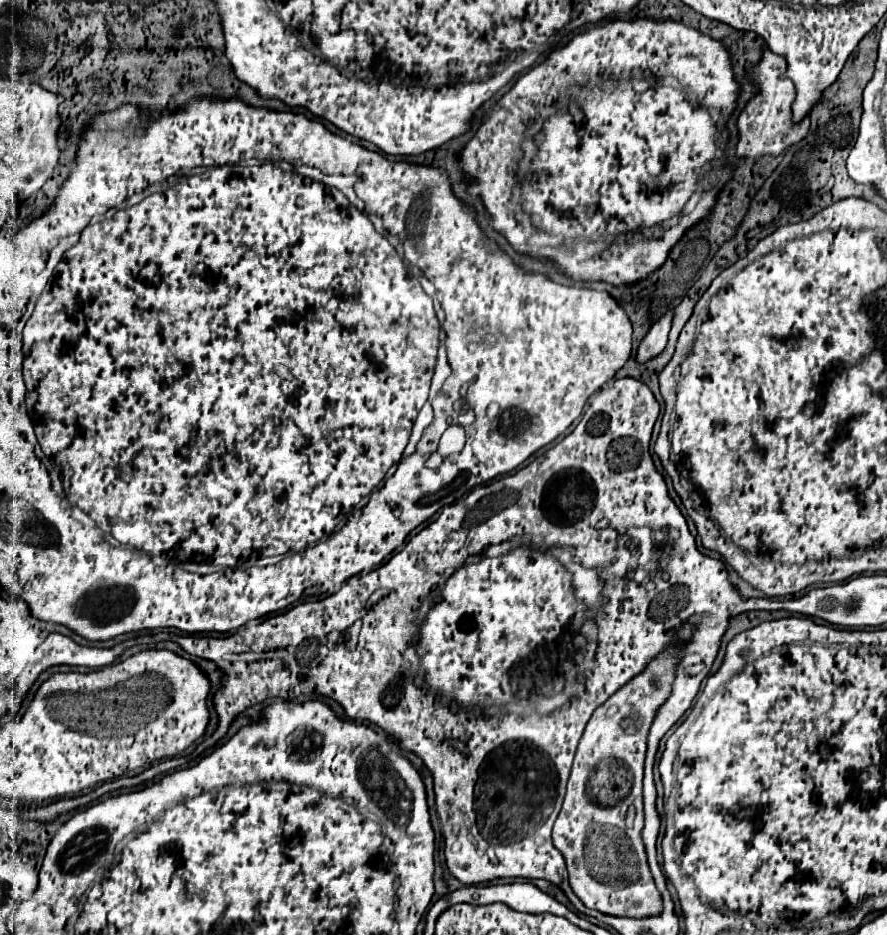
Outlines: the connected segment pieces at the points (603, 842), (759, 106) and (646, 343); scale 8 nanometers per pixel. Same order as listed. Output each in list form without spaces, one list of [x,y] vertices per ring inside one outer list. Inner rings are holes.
[[[683,624],[677,630],[677,640],[673,646],[667,646],[635,680],[629,680],[619,692],[615,692],[605,704],[601,704],[577,746],[573,770],[567,782],[566,794],[561,812],[553,826],[553,844],[565,858],[569,884],[579,900],[601,914],[611,916],[627,916],[627,918],[643,918],[643,916],[659,916],[663,912],[663,900],[659,890],[655,888],[651,870],[647,866],[647,854],[641,840],[643,830],[643,760],[647,752],[647,732],[651,728],[651,720],[655,720],[655,712],[661,708],[663,700],[671,696],[671,682],[675,678],[675,668],[683,660],[683,648],[691,640],[695,632],[693,624]]]
[[[765,48],[761,64],[751,72],[751,78],[759,84],[761,92],[755,96],[747,108],[739,114],[737,126],[739,126],[739,144],[737,144],[737,154],[739,156],[759,156],[759,154],[781,154],[785,148],[791,144],[803,140],[809,132],[809,118],[805,118],[801,124],[791,122],[791,102],[795,100],[795,86],[791,84],[789,78],[783,78],[787,68],[785,58],[769,52]],[[769,150],[771,152],[763,152]]]
[[[667,312],[665,316],[659,318],[659,322],[655,322],[649,328],[649,332],[643,338],[643,342],[641,342],[639,350],[637,350],[637,356],[635,356],[639,364],[649,362],[649,360],[653,360],[655,356],[659,356],[663,352],[663,348],[667,344],[667,334],[671,330],[671,316],[673,316],[673,312]]]

